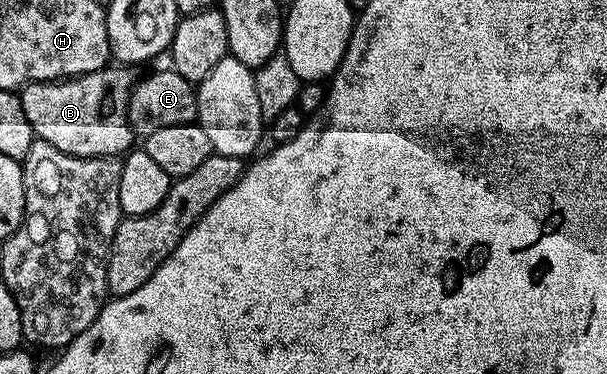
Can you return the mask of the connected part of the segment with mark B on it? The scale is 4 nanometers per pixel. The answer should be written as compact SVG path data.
M108 64L102 70L57 82L31 82L22 87L20 97L24 116L41 141L77 158L118 158L135 145L128 108L130 91L136 85L133 69Z

